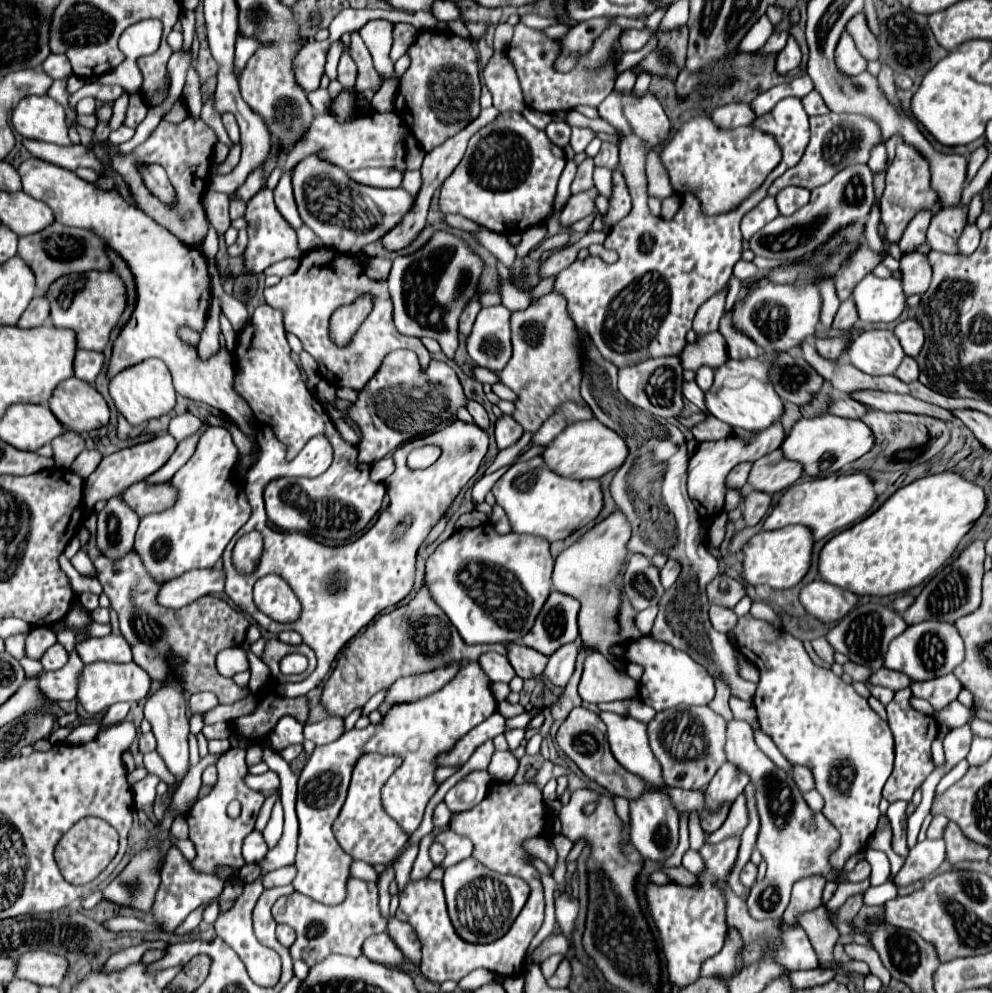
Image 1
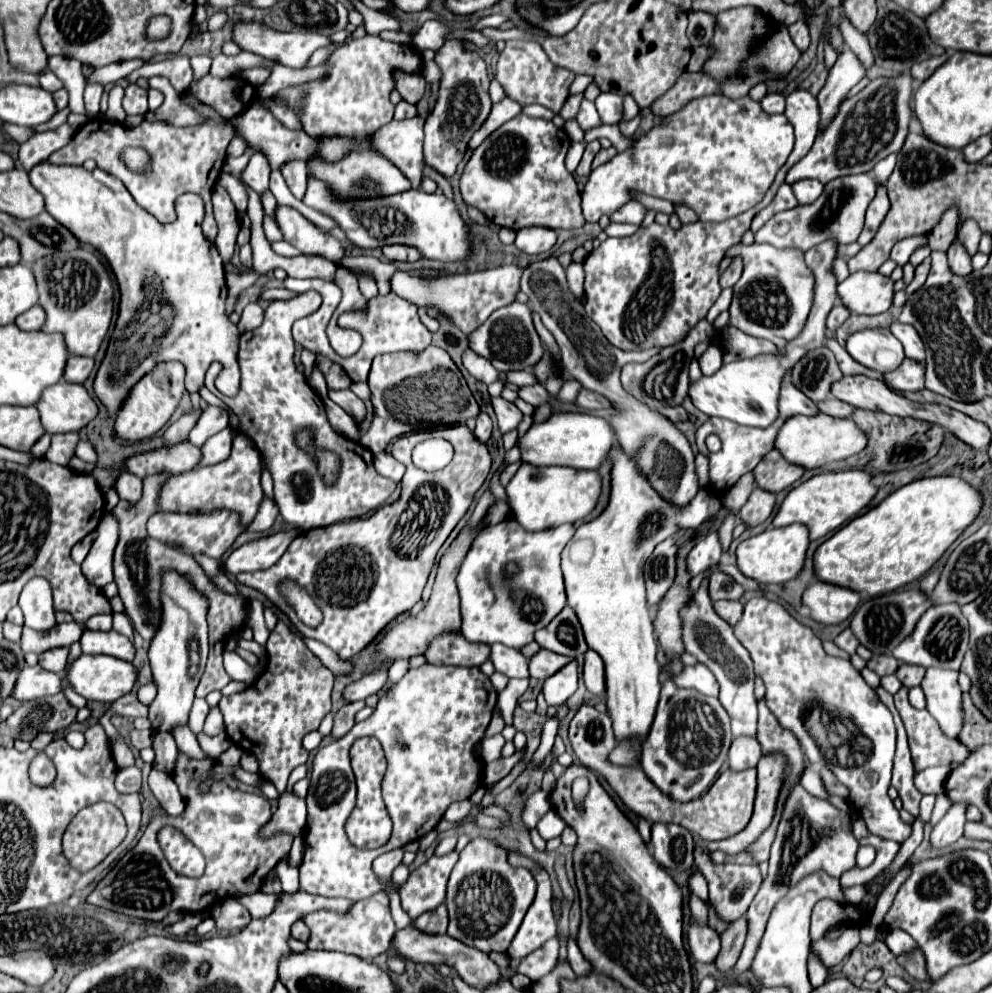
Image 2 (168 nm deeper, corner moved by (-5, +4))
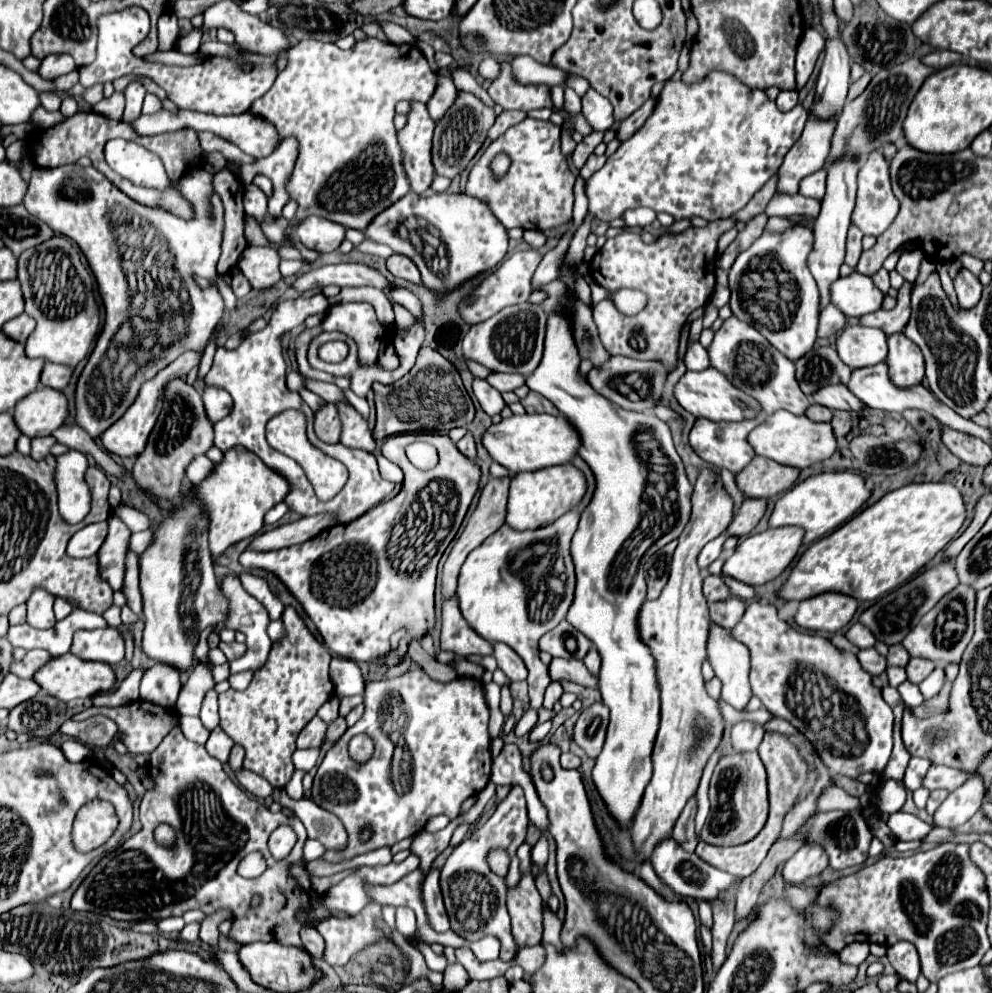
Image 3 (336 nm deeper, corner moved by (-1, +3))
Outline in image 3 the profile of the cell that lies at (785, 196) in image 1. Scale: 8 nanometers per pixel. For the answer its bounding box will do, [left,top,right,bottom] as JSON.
[799,169,827,199]

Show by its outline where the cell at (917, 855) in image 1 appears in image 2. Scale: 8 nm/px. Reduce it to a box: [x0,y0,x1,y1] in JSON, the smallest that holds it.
[931,800,969,848]

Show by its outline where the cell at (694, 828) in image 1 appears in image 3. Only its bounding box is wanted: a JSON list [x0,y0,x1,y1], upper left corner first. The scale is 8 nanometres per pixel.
[699,900,713,930]

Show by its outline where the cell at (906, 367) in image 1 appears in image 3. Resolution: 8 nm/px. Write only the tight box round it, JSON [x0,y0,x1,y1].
[847,363,967,433]

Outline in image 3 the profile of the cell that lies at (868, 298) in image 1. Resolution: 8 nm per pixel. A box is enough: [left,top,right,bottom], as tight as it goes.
[831,271,883,317]

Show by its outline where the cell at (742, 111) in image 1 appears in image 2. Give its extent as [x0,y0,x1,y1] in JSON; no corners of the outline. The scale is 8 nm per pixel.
[761,94,785,114]

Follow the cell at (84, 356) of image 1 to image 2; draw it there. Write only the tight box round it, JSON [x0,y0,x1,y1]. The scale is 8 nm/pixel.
[63,356,93,384]

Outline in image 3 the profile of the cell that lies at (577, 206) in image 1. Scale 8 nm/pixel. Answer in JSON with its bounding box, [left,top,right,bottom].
[585,71,807,221]

